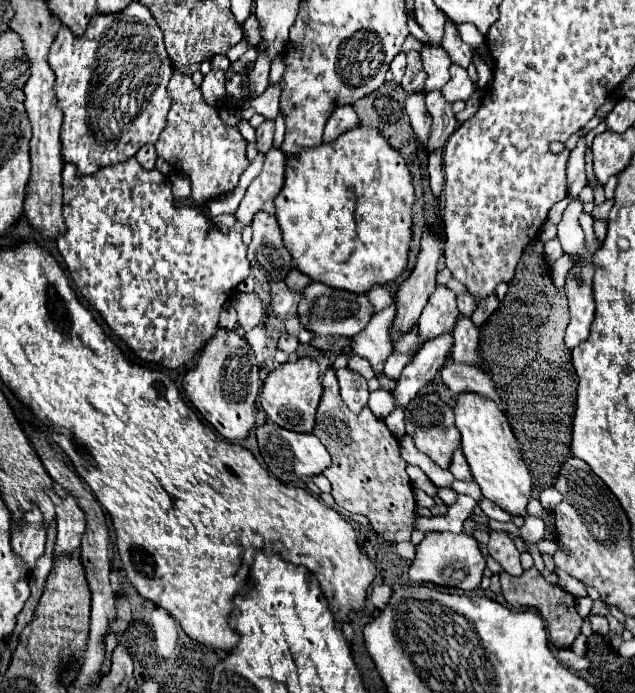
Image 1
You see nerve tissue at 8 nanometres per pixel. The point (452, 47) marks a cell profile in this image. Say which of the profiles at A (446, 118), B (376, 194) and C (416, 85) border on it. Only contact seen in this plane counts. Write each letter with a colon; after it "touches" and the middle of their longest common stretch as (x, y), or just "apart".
A: apart
B: apart
C: apart

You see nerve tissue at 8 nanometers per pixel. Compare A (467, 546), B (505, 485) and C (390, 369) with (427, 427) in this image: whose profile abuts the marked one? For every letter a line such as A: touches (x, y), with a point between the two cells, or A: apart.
A: apart
B: touches (457, 427)
C: apart

